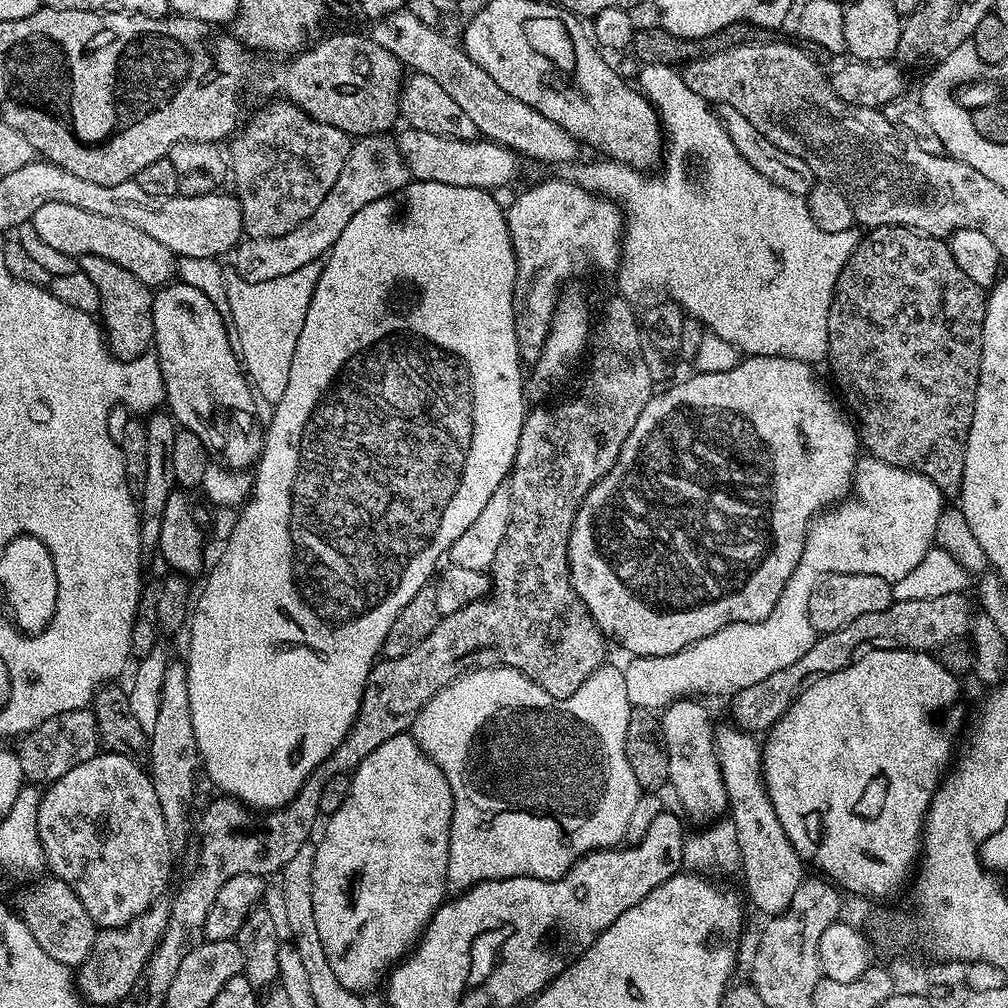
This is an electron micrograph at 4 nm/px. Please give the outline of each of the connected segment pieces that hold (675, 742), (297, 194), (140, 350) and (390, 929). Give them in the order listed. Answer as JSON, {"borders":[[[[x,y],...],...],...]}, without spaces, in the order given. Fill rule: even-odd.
{"borders":[[[[694,698],[673,701],[661,713],[660,731],[663,734],[664,748],[667,750],[668,786],[672,788],[685,812],[700,826],[715,823],[729,809],[730,801],[725,783],[722,782],[721,768],[717,761],[714,724],[710,722],[709,712]]],[[[265,104],[268,105],[261,112],[254,113],[249,120],[247,117],[246,123],[231,137],[227,145],[229,148],[226,148],[226,156],[230,161],[230,180],[236,183],[234,195],[242,210],[244,236],[250,240],[284,236],[306,222],[306,218],[318,210],[322,198],[330,194],[330,186],[338,182],[338,174],[342,174],[342,166],[346,166],[346,158],[350,158],[354,143],[353,137],[326,122],[310,118],[310,114],[303,112],[297,104]]],[[[86,254],[79,257],[78,261],[79,271],[84,272],[86,278],[90,278],[90,282],[94,282],[94,286],[98,286],[98,294],[100,295],[98,320],[102,325],[108,351],[117,360],[137,360],[139,356],[143,356],[145,352],[149,351],[154,344],[152,338],[154,334],[153,289],[142,282],[138,282],[138,278],[134,278],[134,274],[130,274],[130,270],[122,270],[122,266],[118,266],[118,262],[110,262],[110,258],[98,258],[98,254]]],[[[395,736],[390,742],[382,742],[378,750],[366,754],[362,762],[351,773],[350,794],[346,802],[333,816],[327,817],[324,837],[315,845],[314,874],[312,875],[312,897],[314,898],[314,922],[318,922],[318,938],[322,938],[322,950],[326,950],[326,958],[330,958],[330,970],[334,970],[338,982],[346,986],[346,990],[357,994],[365,994],[376,983],[383,981],[388,973],[416,947],[416,941],[424,932],[430,918],[439,910],[446,899],[448,887],[448,847],[450,846],[450,830],[452,829],[452,791],[450,782],[446,782],[446,774],[430,759],[427,752],[420,749],[420,744],[411,736]]]]}

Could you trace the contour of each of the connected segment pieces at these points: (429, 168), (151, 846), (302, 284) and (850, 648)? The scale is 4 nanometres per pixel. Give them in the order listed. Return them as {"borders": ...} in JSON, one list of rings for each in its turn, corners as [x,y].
{"borders":[[[[405,127],[398,139],[400,156],[412,180],[446,182],[446,186],[470,186],[491,190],[515,181],[520,164],[517,153],[511,148],[497,144],[495,140],[477,138],[457,140],[455,136],[430,134],[417,128]]],[[[116,750],[105,752],[108,752],[105,756],[104,753],[98,754],[94,758],[82,762],[82,766],[74,766],[74,770],[66,770],[66,774],[62,774],[62,778],[58,778],[43,789],[40,805],[36,811],[36,825],[38,826],[40,845],[44,851],[43,863],[48,868],[47,871],[56,879],[66,882],[72,887],[74,894],[78,894],[82,906],[86,906],[86,910],[100,928],[122,928],[125,924],[129,924],[135,916],[140,916],[143,912],[148,911],[155,900],[161,899],[163,892],[160,891],[163,890],[164,883],[167,882],[168,875],[172,872],[172,847],[174,844],[166,830],[166,822],[162,818],[162,806],[158,806],[158,794],[154,794],[151,775],[141,765],[140,769],[132,761],[135,759],[131,755],[119,756],[116,753],[119,751]]],[[[181,256],[178,260],[178,276],[183,283],[194,286],[194,290],[202,290],[202,294],[214,302],[218,314],[224,316],[230,342],[237,346],[245,375],[255,393],[261,401],[275,404],[281,400],[290,380],[294,349],[299,334],[302,334],[302,325],[306,322],[306,310],[310,310],[310,298],[320,277],[321,265],[318,262],[307,263],[280,278],[248,283],[232,268],[224,276],[220,264],[219,259]]],[[[942,594],[942,598],[918,598],[915,602],[893,600],[892,605],[886,610],[874,610],[874,614],[862,614],[862,618],[854,618],[854,622],[850,622],[850,626],[842,626],[833,632],[817,635],[810,650],[806,654],[802,654],[802,658],[798,658],[798,662],[786,666],[786,670],[777,670],[774,674],[770,674],[770,678],[762,678],[762,682],[754,682],[754,686],[746,686],[731,697],[733,699],[732,716],[736,719],[733,721],[746,732],[767,733],[768,729],[773,728],[778,722],[778,718],[782,718],[782,714],[786,714],[786,710],[790,710],[790,706],[799,698],[801,690],[807,688],[813,680],[818,679],[819,676],[834,674],[838,670],[842,670],[870,648],[874,650],[905,648],[911,652],[931,653],[946,642],[967,637],[974,615],[974,609],[972,609],[971,602],[967,600],[968,598],[964,594]]]]}

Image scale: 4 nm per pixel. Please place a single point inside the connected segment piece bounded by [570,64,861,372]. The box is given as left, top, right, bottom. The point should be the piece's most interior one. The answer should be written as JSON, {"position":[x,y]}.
{"position":[731,249]}

